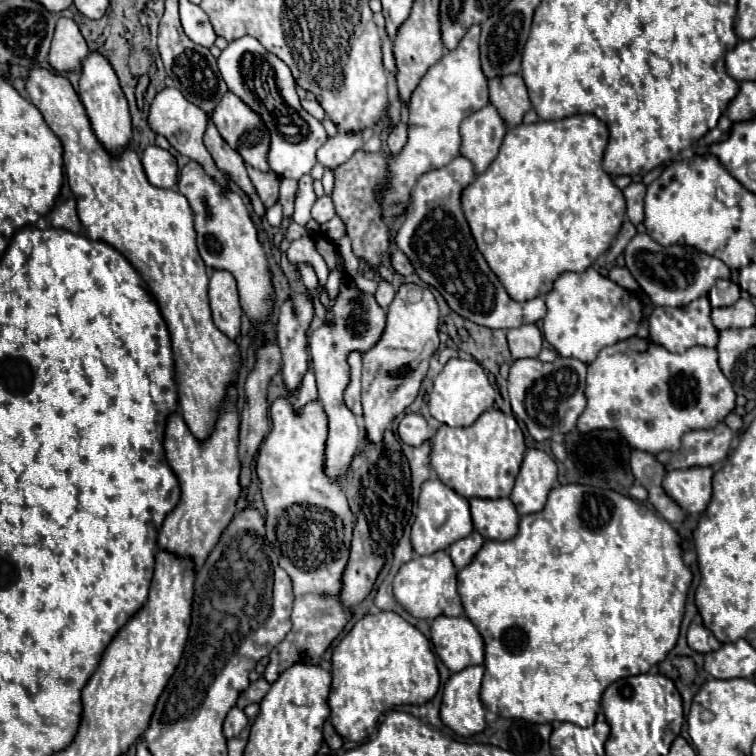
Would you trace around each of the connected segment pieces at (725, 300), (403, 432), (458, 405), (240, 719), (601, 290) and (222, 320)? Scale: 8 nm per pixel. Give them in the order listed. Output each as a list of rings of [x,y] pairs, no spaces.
[[[719,279],[709,292],[712,308],[731,306],[741,298],[741,288],[733,280]]]
[[[407,414],[399,422],[399,438],[409,446],[421,446],[423,442],[431,440],[435,434],[435,428],[429,424],[429,420],[421,414]]]
[[[451,358],[435,378],[433,390],[429,394],[431,416],[447,426],[471,426],[485,410],[493,408],[493,404],[495,390],[487,380],[485,370],[475,360]]]
[[[233,708],[229,714],[227,714],[227,718],[225,718],[225,724],[223,724],[223,734],[225,734],[225,738],[233,738],[233,736],[237,736],[245,726],[247,726],[247,716],[243,714],[243,710],[241,708]]]
[[[595,268],[585,272],[563,272],[551,292],[545,294],[547,314],[543,318],[543,336],[559,352],[559,356],[577,358],[585,364],[597,358],[599,350],[619,340],[627,340],[637,334],[643,318],[643,302],[637,294],[619,286],[607,276],[601,276]]]
[[[227,270],[211,272],[209,304],[211,304],[215,326],[229,338],[235,338],[241,328],[243,310],[239,306],[237,286],[235,286],[235,278],[231,276],[231,272],[227,272]]]

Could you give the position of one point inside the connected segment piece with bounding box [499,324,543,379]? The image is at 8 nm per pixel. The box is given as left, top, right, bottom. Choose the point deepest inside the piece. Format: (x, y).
(526, 341)

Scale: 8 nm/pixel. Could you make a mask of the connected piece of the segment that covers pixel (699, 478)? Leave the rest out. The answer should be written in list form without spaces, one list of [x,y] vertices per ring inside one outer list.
[[[695,466],[669,472],[663,488],[687,514],[701,514],[711,498],[711,482],[713,468]]]

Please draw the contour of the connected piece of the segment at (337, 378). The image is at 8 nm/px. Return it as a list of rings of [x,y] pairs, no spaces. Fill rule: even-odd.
[[[345,278],[341,284],[341,294],[337,298],[337,304],[327,310],[327,322],[325,326],[317,328],[309,336],[309,350],[313,358],[313,372],[317,378],[317,390],[319,390],[319,402],[323,404],[323,410],[327,412],[329,420],[329,436],[325,444],[325,464],[323,470],[331,480],[345,480],[345,474],[349,470],[349,464],[363,440],[363,432],[359,428],[359,422],[351,414],[351,410],[343,402],[343,390],[349,382],[349,364],[347,354],[351,350],[367,352],[381,336],[385,328],[385,310],[375,302],[375,296],[363,294],[357,290],[351,278]],[[329,320],[335,320],[335,326],[329,326]]]

